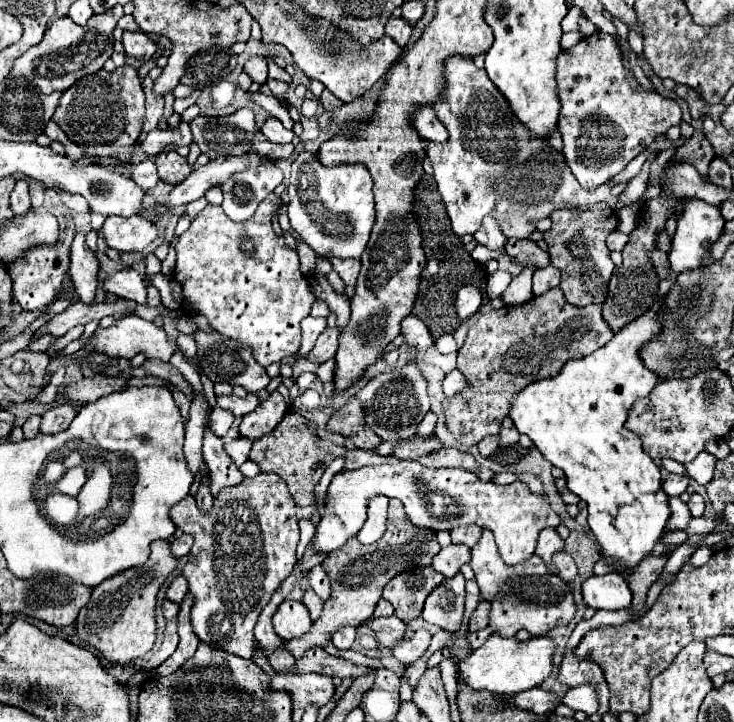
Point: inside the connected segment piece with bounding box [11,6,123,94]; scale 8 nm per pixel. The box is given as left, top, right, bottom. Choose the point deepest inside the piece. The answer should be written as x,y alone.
68,51

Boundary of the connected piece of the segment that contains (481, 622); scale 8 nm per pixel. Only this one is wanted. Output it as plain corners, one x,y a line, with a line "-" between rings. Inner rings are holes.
483,602
483,616
469,620
469,632
477,632
477,630
483,630
487,626
487,622
489,622
489,610
491,610
491,604

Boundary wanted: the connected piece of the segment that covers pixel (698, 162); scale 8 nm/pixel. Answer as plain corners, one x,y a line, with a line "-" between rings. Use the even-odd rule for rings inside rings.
695,130
693,138
675,150
669,164
689,162
689,164
693,164
697,168
699,174
707,174
709,162
713,158
715,158
715,150
713,150
711,142
705,138
705,134
701,130

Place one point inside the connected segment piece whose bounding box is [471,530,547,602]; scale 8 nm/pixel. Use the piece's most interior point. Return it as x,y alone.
492,574

